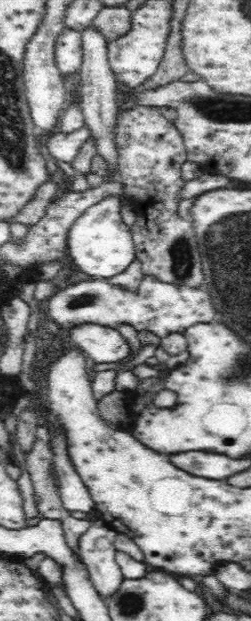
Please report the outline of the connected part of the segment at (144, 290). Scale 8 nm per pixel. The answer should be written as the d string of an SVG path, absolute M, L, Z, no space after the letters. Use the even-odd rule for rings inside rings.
M144 276L136 291L127 291L111 285L104 279L82 280L68 285L49 297L47 312L51 320L55 320L61 328L70 330L80 324L100 324L115 329L117 324L129 324L137 330L150 330L163 338L169 332L184 333L186 328L197 323L213 323L217 320L217 312L211 303L211 294L205 286L193 289L161 283L152 276Z

